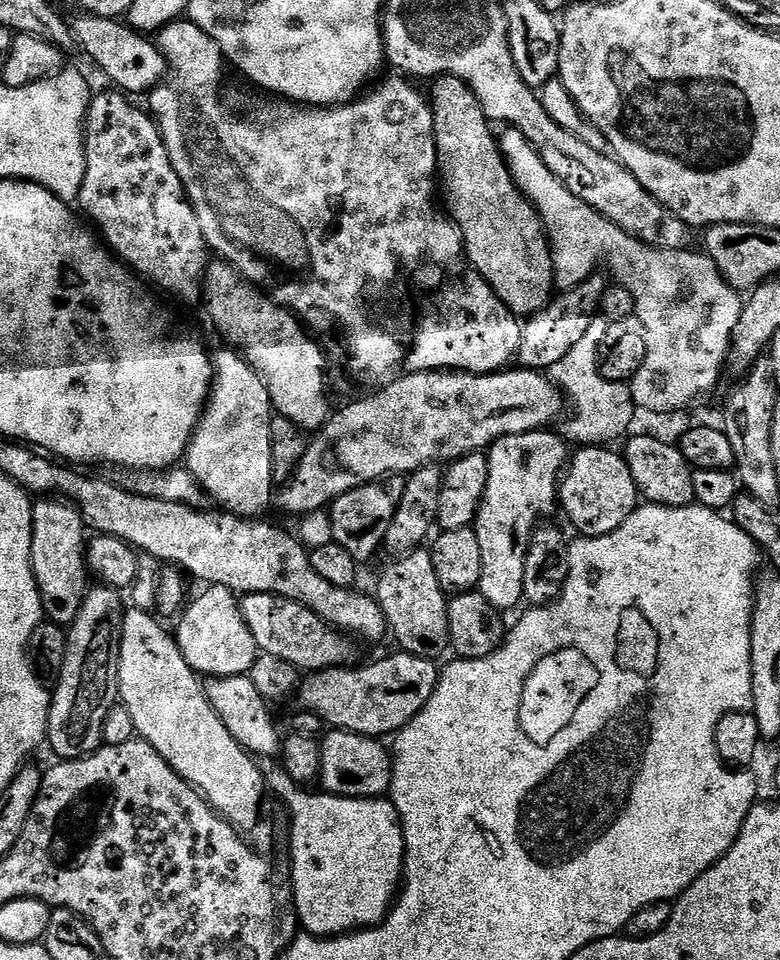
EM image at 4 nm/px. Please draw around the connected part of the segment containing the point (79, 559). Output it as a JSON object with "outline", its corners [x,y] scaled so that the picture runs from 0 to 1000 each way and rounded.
{"outline":[[[51,519],[42,524],[38,585],[56,641],[76,652],[91,652],[95,644],[100,644],[115,611],[108,554],[110,547],[103,531],[91,524],[77,519]]]}

